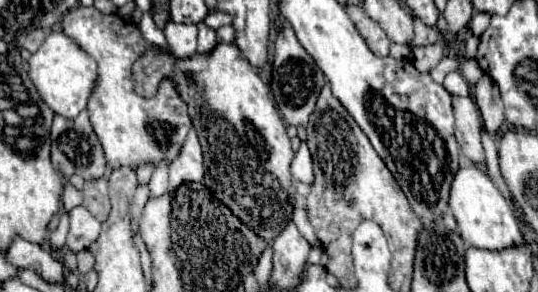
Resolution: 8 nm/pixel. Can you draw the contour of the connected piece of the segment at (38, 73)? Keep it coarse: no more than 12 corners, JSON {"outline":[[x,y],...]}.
{"outline":[[61,30],[31,54],[29,78],[55,114],[87,108],[97,64]]}

